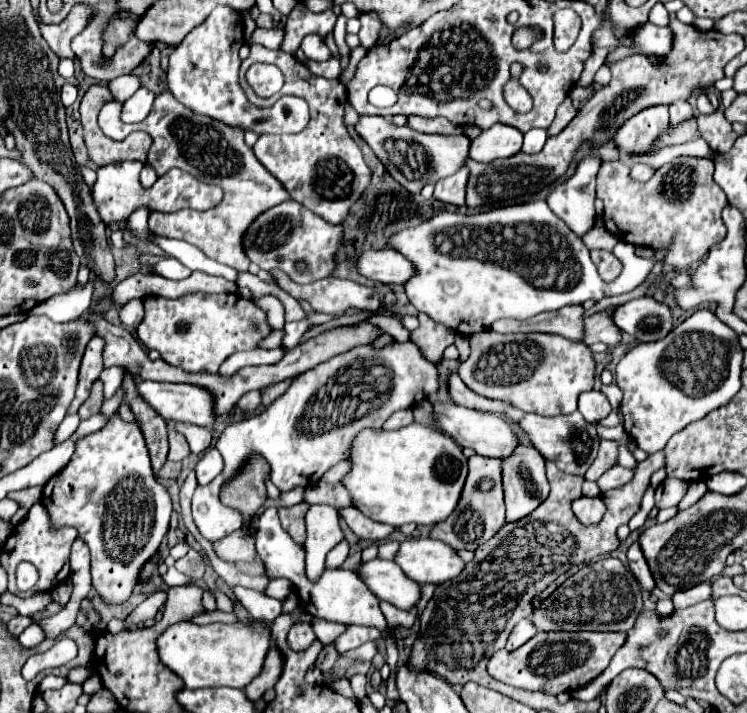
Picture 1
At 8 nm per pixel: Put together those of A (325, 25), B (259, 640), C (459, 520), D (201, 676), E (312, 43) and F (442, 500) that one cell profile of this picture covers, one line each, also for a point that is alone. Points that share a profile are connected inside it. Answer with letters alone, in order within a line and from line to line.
A
B D
C
E
F

